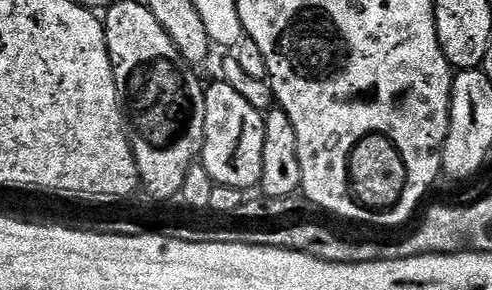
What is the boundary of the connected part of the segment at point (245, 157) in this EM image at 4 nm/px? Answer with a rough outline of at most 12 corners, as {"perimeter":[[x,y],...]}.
{"perimeter":[[228,81],[205,95],[201,163],[216,185],[261,179],[265,117]]}

